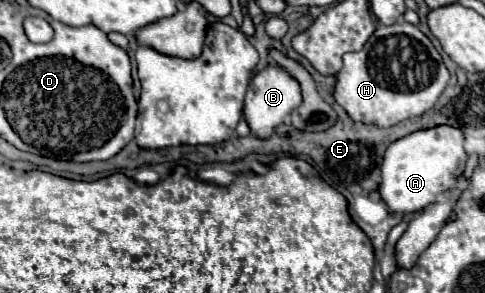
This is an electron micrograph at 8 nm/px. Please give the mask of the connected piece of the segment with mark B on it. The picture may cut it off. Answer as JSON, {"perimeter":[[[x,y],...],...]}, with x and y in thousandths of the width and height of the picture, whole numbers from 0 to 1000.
{"perimeter":[[[548,225],[520,266],[511,294],[507,341],[503,341],[503,396],[507,396],[507,416],[515,423],[515,444],[528,464],[553,471],[573,423],[600,420],[600,382],[619,355],[623,355],[623,321],[619,321],[619,287],[610,280],[610,266],[594,253],[581,225]]]}

